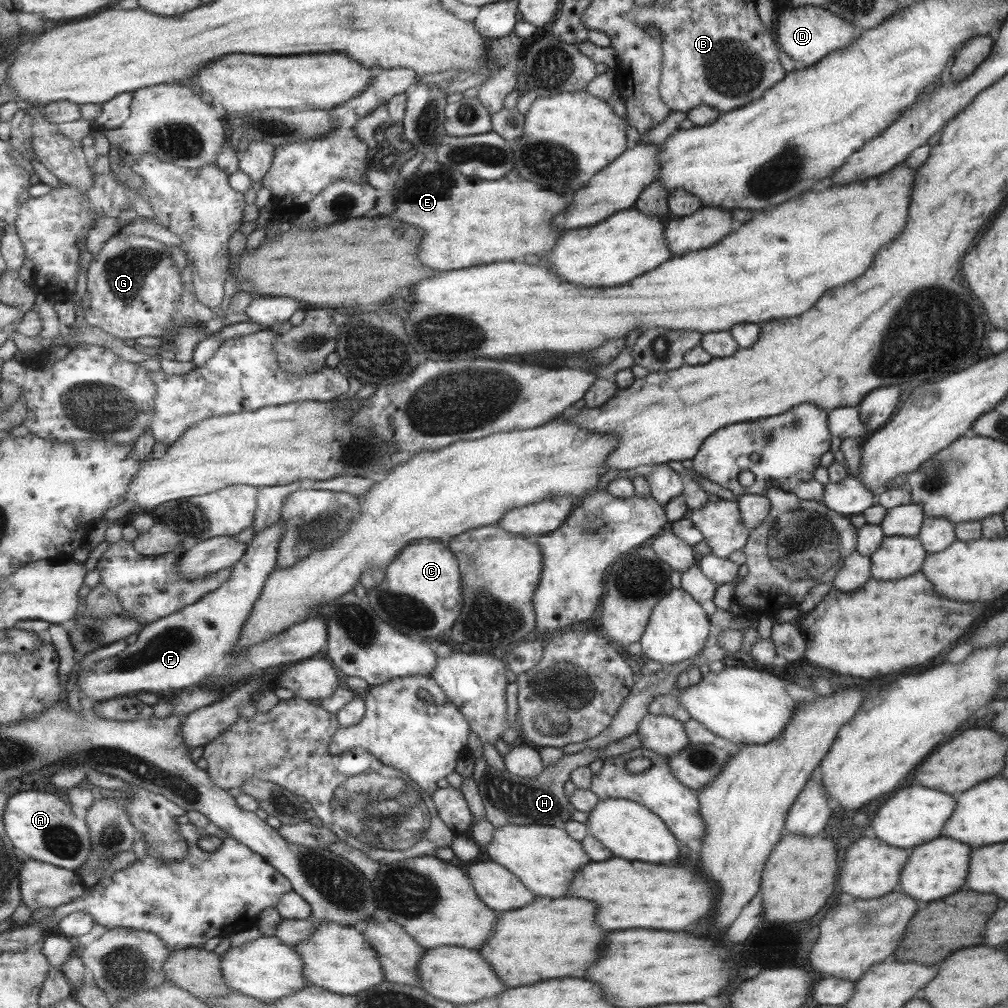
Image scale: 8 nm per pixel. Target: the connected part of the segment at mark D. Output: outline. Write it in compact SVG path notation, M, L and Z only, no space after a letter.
M818 6L794 7L782 10L777 17L776 39L778 45L800 66L814 66L824 56L846 49L858 36L856 26L840 16Z

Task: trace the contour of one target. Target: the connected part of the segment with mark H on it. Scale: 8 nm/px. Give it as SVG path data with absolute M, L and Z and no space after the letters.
M634 733L600 749L600 751L586 749L579 753L568 753L555 766L547 766L547 770L536 778L518 776L508 770L490 767L479 780L480 792L488 810L488 819L497 828L508 824L537 824L566 829L567 823L574 820L574 812L577 809L566 794L566 782L572 781L572 774L581 767L595 768L596 763L608 758L608 756L618 756L640 747L642 747L640 737Z

